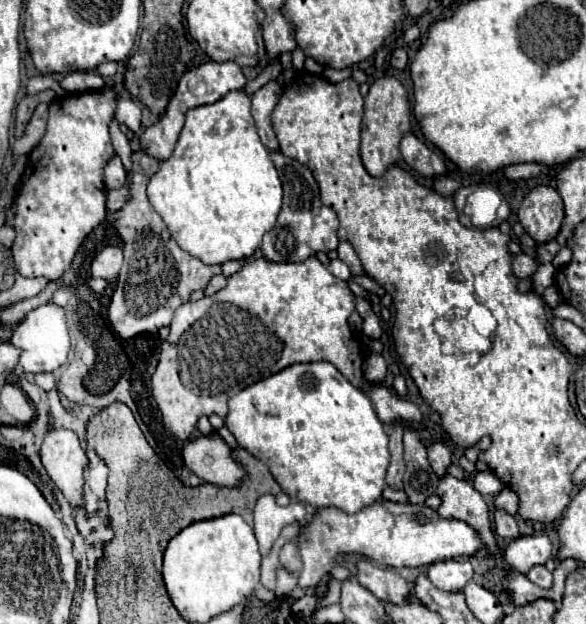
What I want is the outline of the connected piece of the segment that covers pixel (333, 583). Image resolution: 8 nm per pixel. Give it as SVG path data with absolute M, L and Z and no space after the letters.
M331 579L329 581L329 589L327 589L327 593L325 593L325 597L317 603L317 607L321 607L321 605L331 605L331 603L337 603L339 601L339 597L341 597L341 581L337 581L337 579Z

